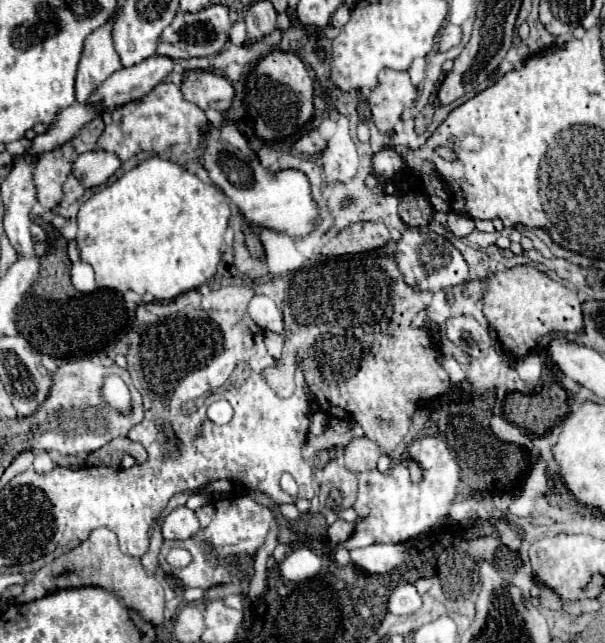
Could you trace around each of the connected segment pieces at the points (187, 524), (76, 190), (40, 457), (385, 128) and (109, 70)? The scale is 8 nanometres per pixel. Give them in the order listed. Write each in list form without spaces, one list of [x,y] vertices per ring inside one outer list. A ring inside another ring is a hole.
[[[188,507],[174,509],[162,523],[164,539],[190,539],[198,529],[198,519]]]
[[[68,175],[66,183],[64,183],[64,201],[66,203],[74,203],[82,195],[84,195],[84,187],[80,185],[80,181],[74,175]]]
[[[42,451],[42,453],[38,453],[36,455],[36,459],[34,459],[34,471],[36,473],[48,473],[48,471],[52,471],[52,469],[56,469],[58,465],[54,463],[54,459],[50,457],[50,453],[46,453],[46,451]]]
[[[384,69],[378,79],[378,87],[368,95],[372,121],[380,133],[392,133],[402,119],[402,111],[414,105],[418,89],[412,87],[406,71]]]
[[[114,19],[92,31],[84,43],[76,75],[76,101],[82,105],[88,103],[88,99],[92,97],[96,87],[104,83],[104,79],[122,69],[122,63],[112,45],[112,23]]]

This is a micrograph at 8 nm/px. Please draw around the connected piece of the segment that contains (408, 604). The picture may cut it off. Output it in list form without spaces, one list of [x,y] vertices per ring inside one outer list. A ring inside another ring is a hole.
[[[406,583],[406,585],[398,585],[390,599],[388,599],[388,611],[392,611],[394,615],[412,615],[414,611],[418,611],[422,607],[422,597],[416,591],[414,585]]]

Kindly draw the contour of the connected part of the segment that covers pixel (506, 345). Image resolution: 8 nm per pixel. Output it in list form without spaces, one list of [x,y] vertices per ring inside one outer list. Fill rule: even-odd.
[[[514,265],[512,269],[492,275],[488,281],[472,281],[466,285],[466,295],[472,293],[484,295],[484,315],[490,327],[496,329],[504,353],[512,359],[528,355],[536,349],[538,341],[552,331],[582,333],[584,329],[582,301],[578,295],[532,265]]]

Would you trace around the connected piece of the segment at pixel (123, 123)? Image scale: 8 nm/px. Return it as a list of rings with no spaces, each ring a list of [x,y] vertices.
[[[158,83],[140,101],[120,105],[112,111],[112,123],[106,125],[106,129],[102,131],[98,139],[98,149],[112,151],[122,161],[128,161],[142,151],[152,151],[160,159],[168,159],[184,167],[188,161],[200,161],[198,151],[204,143],[204,133],[208,125],[210,121],[206,119],[206,113],[198,105],[186,101],[178,85]]]

